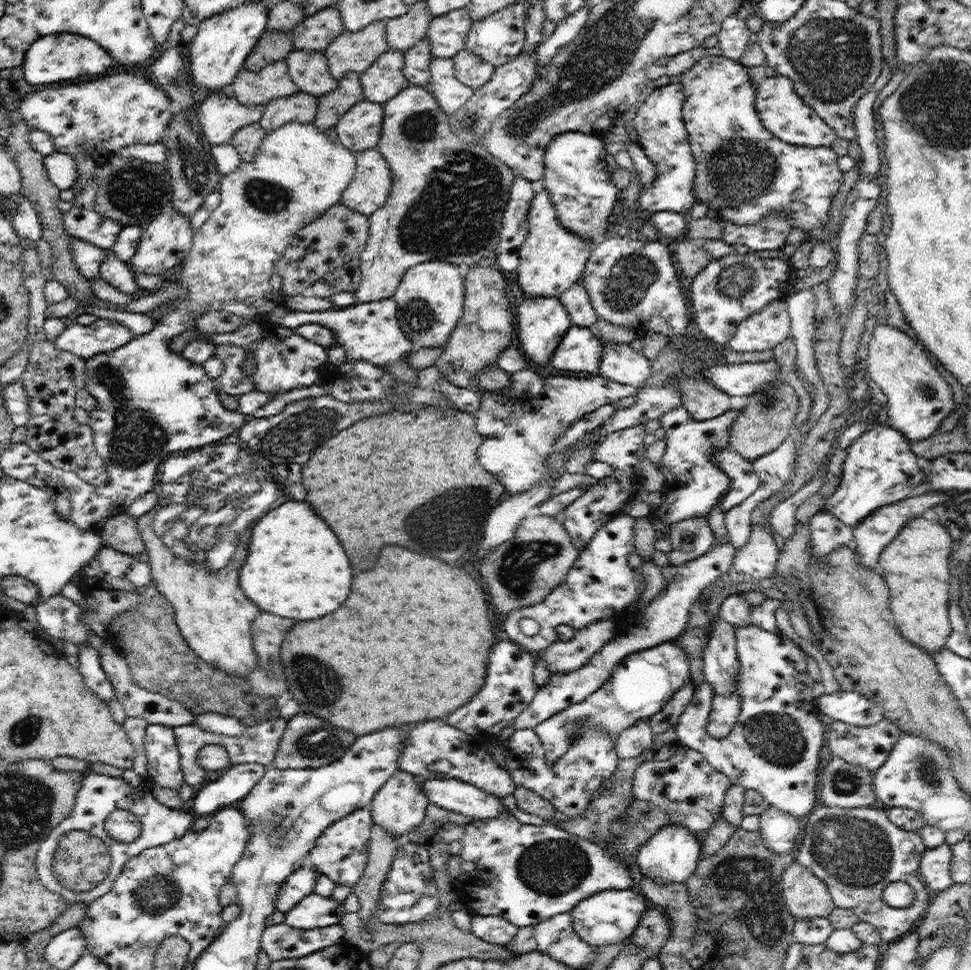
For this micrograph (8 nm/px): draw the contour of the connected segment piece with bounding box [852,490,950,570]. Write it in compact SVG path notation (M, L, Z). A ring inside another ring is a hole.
M927 490L925 493L920 493L919 495L913 494L905 499L883 506L870 516L864 518L864 520L853 529L852 540L852 548L856 549L861 564L867 569L877 570L877 560L879 559L880 553L893 541L893 538L898 536L898 533L902 531L902 528L906 525L908 519L922 516L928 508L932 509L935 506L938 506L938 504L945 502L945 500L950 500L950 495L945 495L938 491Z

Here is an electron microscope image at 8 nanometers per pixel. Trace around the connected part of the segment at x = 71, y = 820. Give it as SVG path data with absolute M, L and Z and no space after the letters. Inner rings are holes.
M94 770L83 775L82 787L80 787L80 791L78 791L78 795L76 795L74 809L69 816L56 826L54 830L51 830L50 834L40 843L36 856L36 874L38 874L39 881L46 889L64 897L69 907L76 902L84 902L84 904L89 905L93 900L104 896L104 894L112 888L113 882L120 876L128 860L140 854L144 849L160 846L182 838L182 836L192 828L196 817L198 817L191 807L186 810L178 810L174 807L170 808L168 805L161 804L157 798L154 798L154 796L146 790L144 784L142 784L141 787L140 783L140 788L133 788L127 781L124 781L122 777L114 778L113 776L96 773ZM116 809L133 812L140 819L140 836L137 836L135 841L120 842L106 832L104 826L106 817ZM69 830L91 832L94 836L97 836L105 842L105 845L111 853L111 868L108 872L108 877L91 891L78 892L68 890L68 888L64 888L62 884L60 884L59 879L52 874L52 863L54 863L54 855L58 848L60 836Z

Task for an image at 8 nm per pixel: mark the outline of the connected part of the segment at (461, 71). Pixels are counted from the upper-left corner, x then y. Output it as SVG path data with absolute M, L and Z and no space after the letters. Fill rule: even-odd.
M466 48L455 54L454 66L456 78L473 89L484 86L496 69L491 62L468 52Z

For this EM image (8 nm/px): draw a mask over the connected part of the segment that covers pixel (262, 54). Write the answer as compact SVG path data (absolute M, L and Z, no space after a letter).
M264 31L256 47L248 55L244 68L252 72L258 72L264 66L285 60L293 51L293 40L290 32Z

